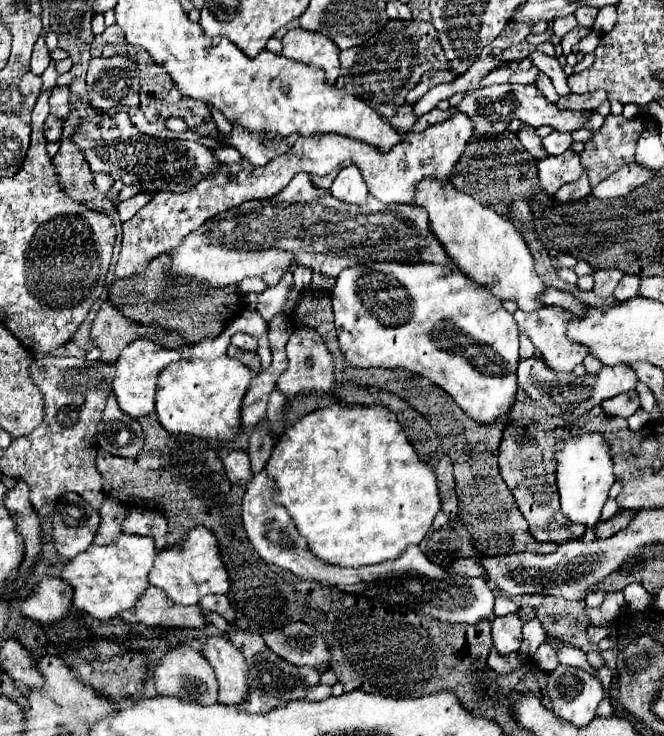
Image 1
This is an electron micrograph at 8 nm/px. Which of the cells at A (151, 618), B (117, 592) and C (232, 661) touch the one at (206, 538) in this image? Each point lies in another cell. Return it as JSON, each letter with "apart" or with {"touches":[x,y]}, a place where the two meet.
{"A":{"touches":[170,598]},"B":{"touches":[152,568]},"C":"apart"}

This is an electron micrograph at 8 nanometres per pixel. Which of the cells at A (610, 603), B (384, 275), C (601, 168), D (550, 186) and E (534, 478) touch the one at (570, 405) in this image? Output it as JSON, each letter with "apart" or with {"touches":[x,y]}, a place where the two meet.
{"A":"apart","B":{"touches":[516,374]},"C":"apart","D":"apart","E":{"touches":[525,393]}}

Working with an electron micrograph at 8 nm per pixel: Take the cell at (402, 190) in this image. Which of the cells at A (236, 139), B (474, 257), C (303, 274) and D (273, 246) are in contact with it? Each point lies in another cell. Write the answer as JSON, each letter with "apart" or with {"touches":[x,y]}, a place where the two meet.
{"A":{"touches":[272,158]},"B":{"touches":[427,177]},"C":"apart","D":{"touches":[238,206]}}

